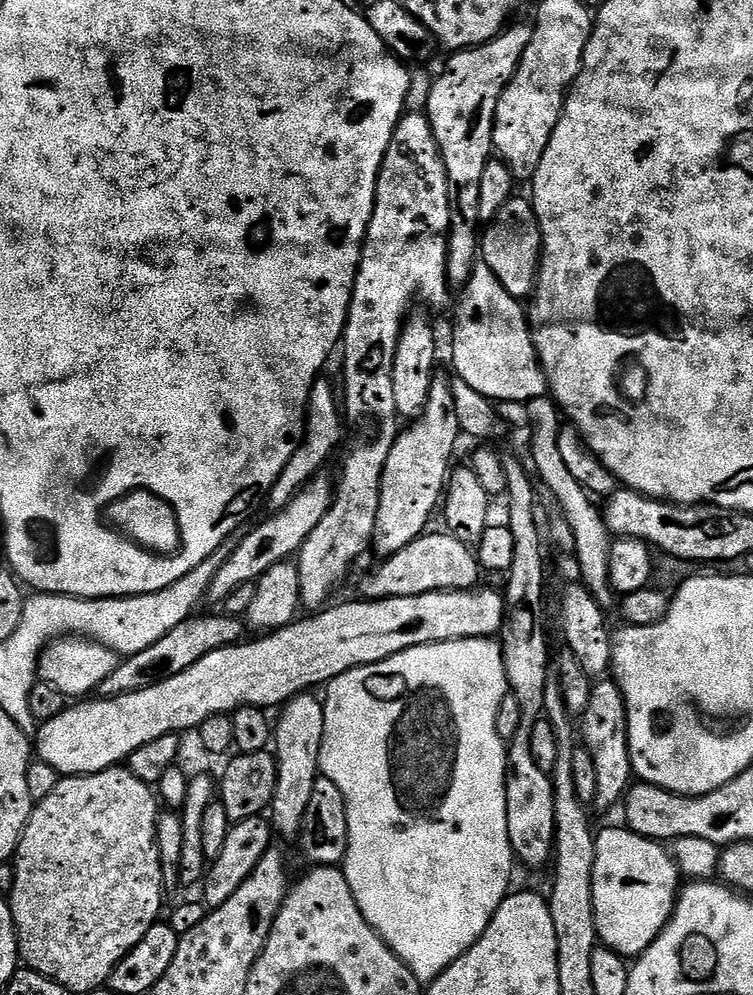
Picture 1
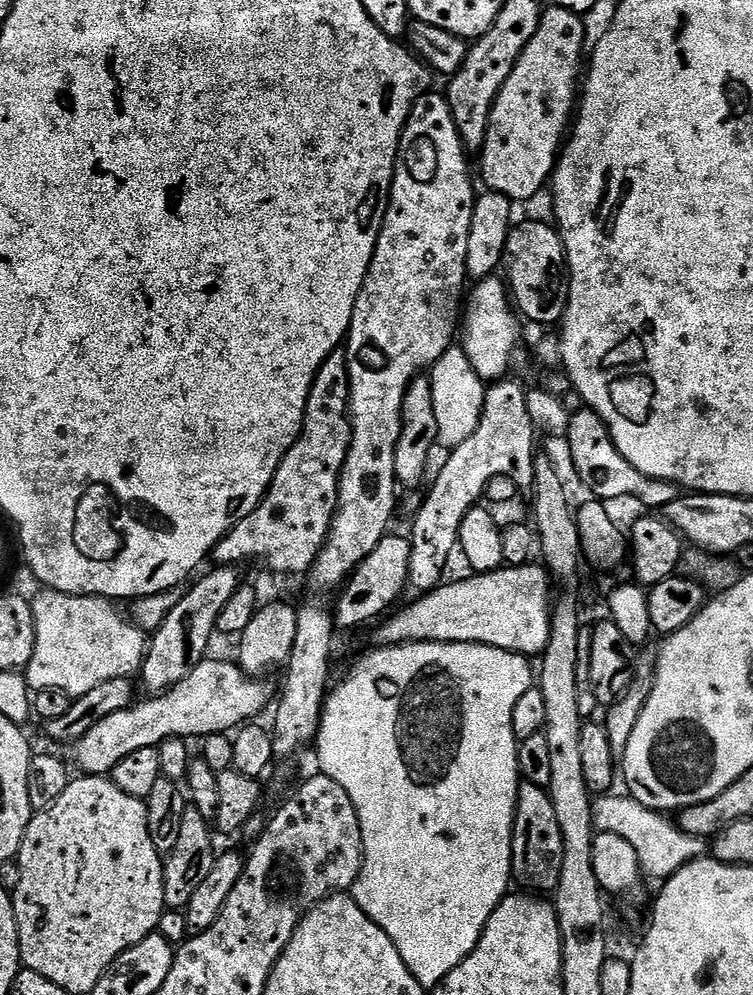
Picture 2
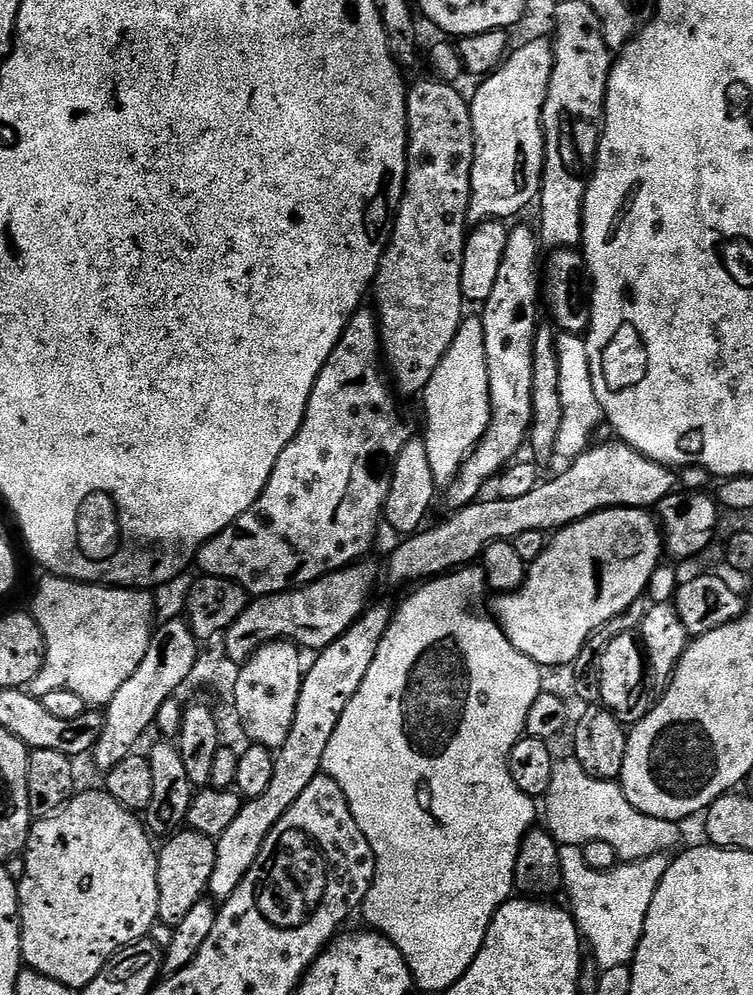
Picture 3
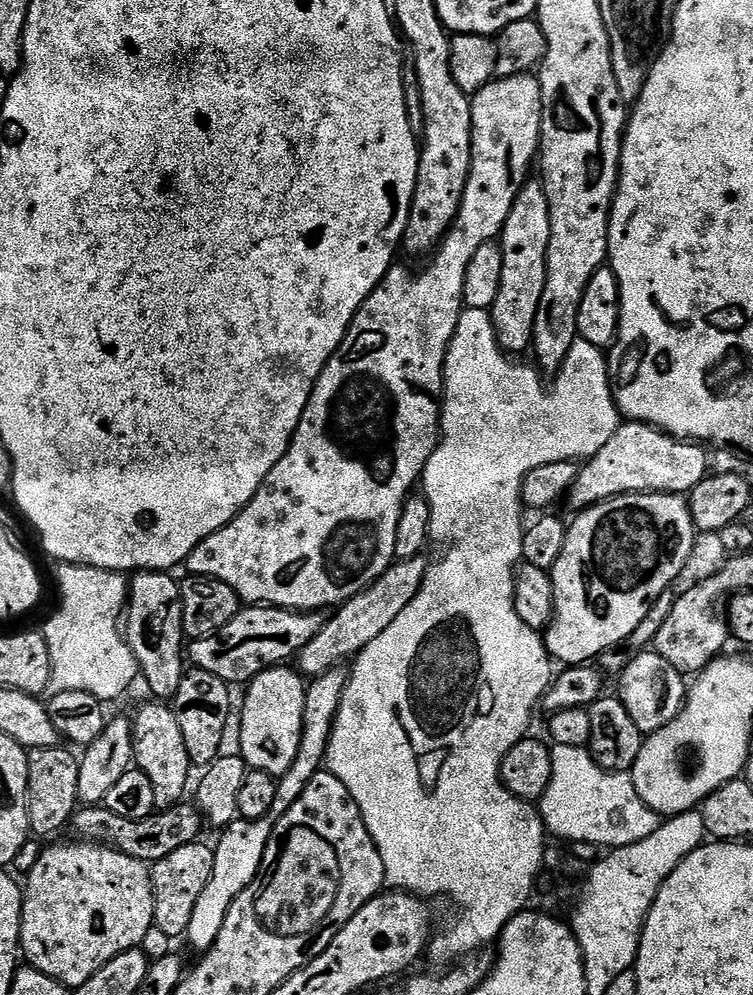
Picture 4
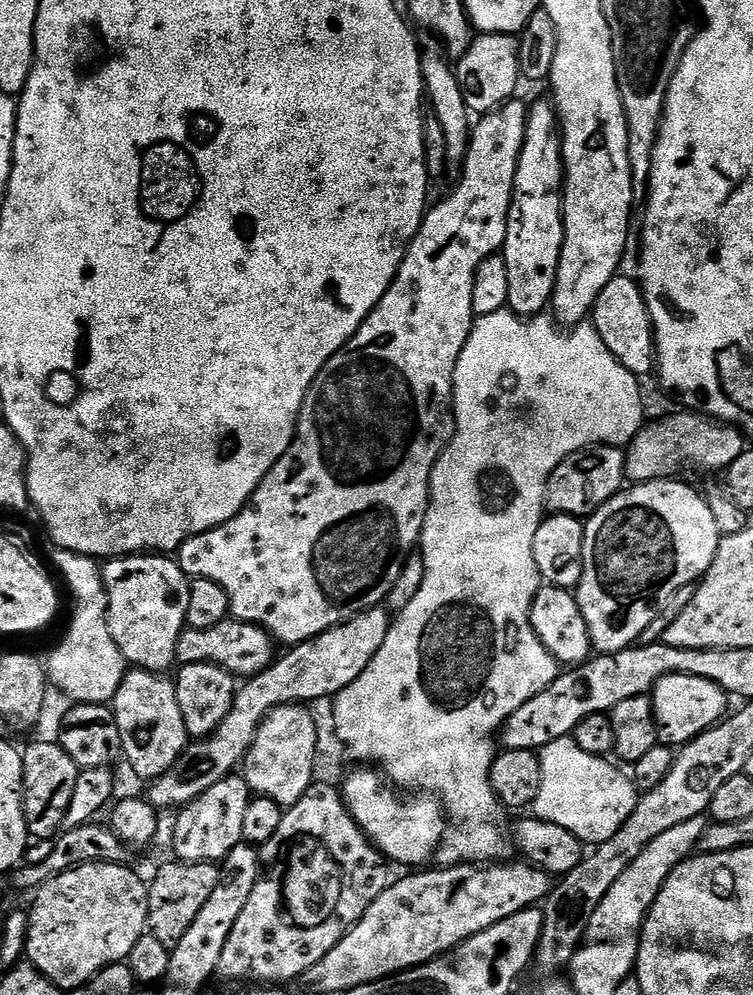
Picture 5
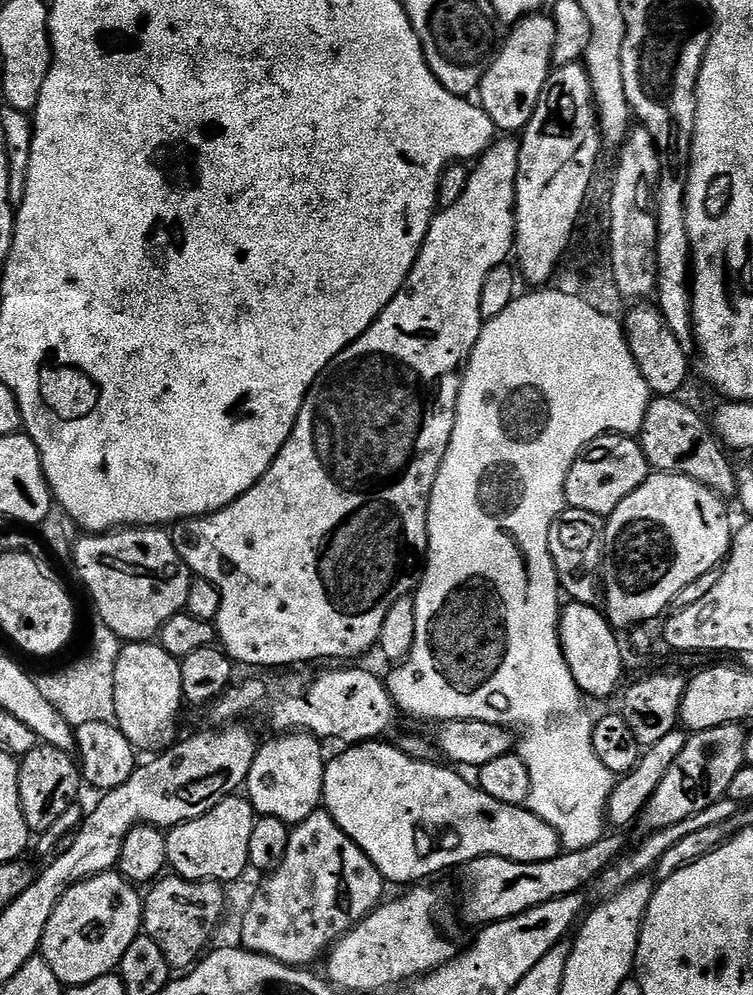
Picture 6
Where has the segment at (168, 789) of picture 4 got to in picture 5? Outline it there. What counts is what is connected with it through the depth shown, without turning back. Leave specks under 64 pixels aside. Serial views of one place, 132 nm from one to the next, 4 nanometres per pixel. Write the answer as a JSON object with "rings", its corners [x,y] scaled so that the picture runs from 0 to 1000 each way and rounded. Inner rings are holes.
{"rings":[[[193,671],[166,674],[162,689],[157,689],[146,711],[157,726],[163,763],[170,763],[178,779],[201,786],[232,773],[252,741],[242,726],[242,714],[236,714],[232,686],[222,678],[195,675]]]}

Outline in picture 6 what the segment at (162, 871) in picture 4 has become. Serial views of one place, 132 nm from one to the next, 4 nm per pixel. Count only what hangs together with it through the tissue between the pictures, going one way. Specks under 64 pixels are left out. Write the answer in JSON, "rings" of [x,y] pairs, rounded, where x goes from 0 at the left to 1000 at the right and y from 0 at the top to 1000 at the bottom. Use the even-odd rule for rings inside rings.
{"rings":[[[223,878],[195,893],[197,901],[194,896],[190,902],[189,937],[210,949],[228,975],[254,974],[278,952],[276,944],[286,939],[297,921],[297,892],[296,887],[284,884],[244,884]]]}

